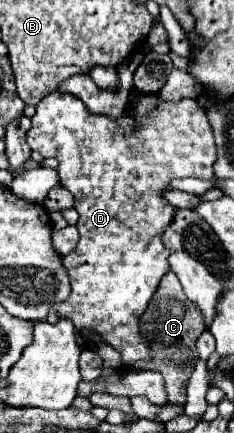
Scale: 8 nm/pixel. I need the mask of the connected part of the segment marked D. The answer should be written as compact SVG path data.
M54 90L36 106L32 126L26 142L44 158L56 158L60 184L74 194L74 208L80 214L78 246L64 256L64 268L70 276L70 298L52 308L48 322L56 324L60 318L72 320L78 330L94 330L122 356L122 368L130 370L132 364L152 358L152 346L140 332L140 314L148 308L160 278L168 270L168 250L162 244L162 232L172 220L172 210L162 202L160 192L168 190L172 178L202 178L214 176L212 164L216 160L216 146L212 126L198 100L164 102L156 94L144 96L136 106L126 110L126 116L110 120L86 110L80 98Z

